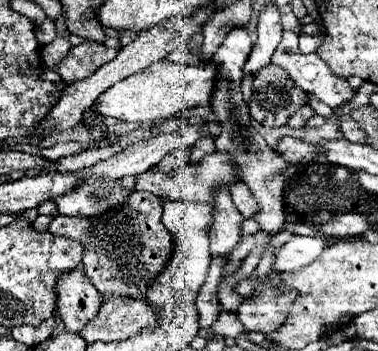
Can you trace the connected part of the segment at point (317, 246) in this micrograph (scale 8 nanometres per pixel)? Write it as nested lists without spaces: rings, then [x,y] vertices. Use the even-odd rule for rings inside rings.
[[[293,236],[287,244],[275,250],[275,272],[287,272],[311,264],[323,250],[327,242],[315,236]]]

